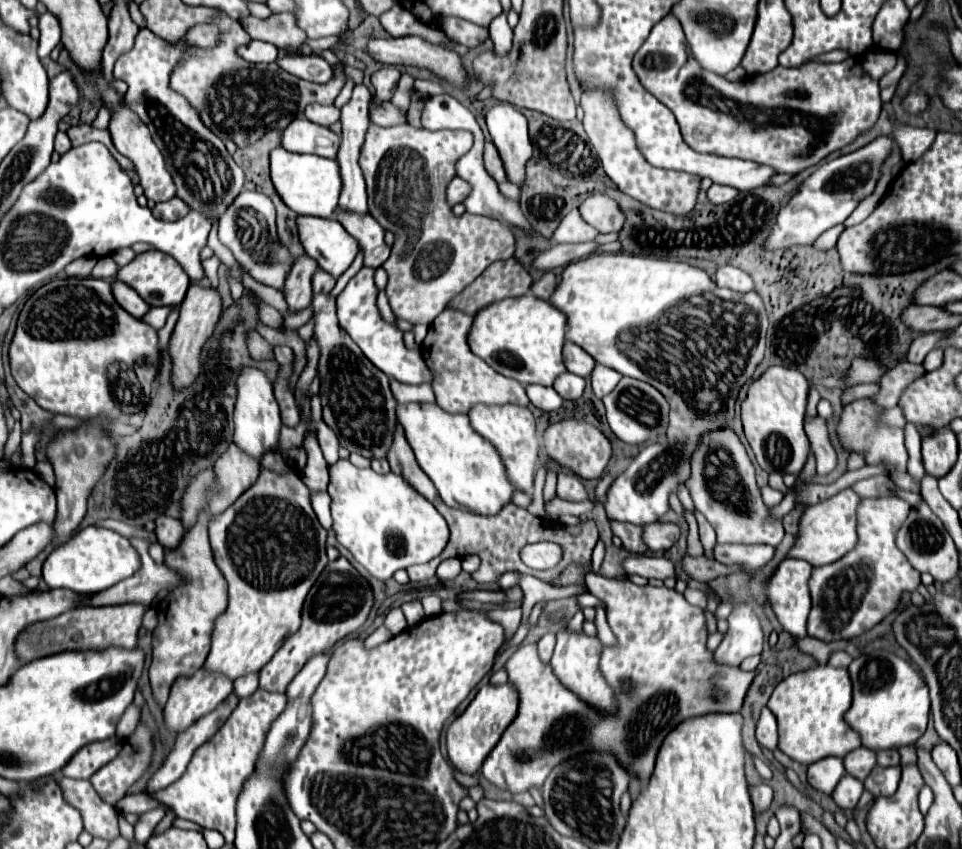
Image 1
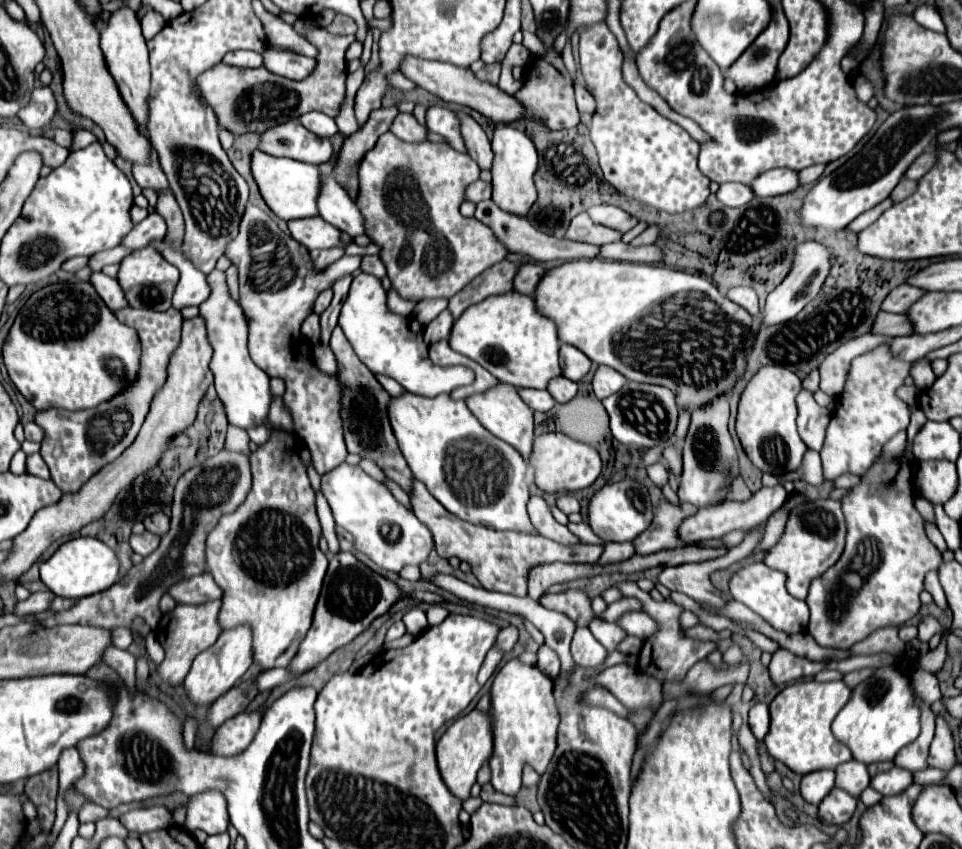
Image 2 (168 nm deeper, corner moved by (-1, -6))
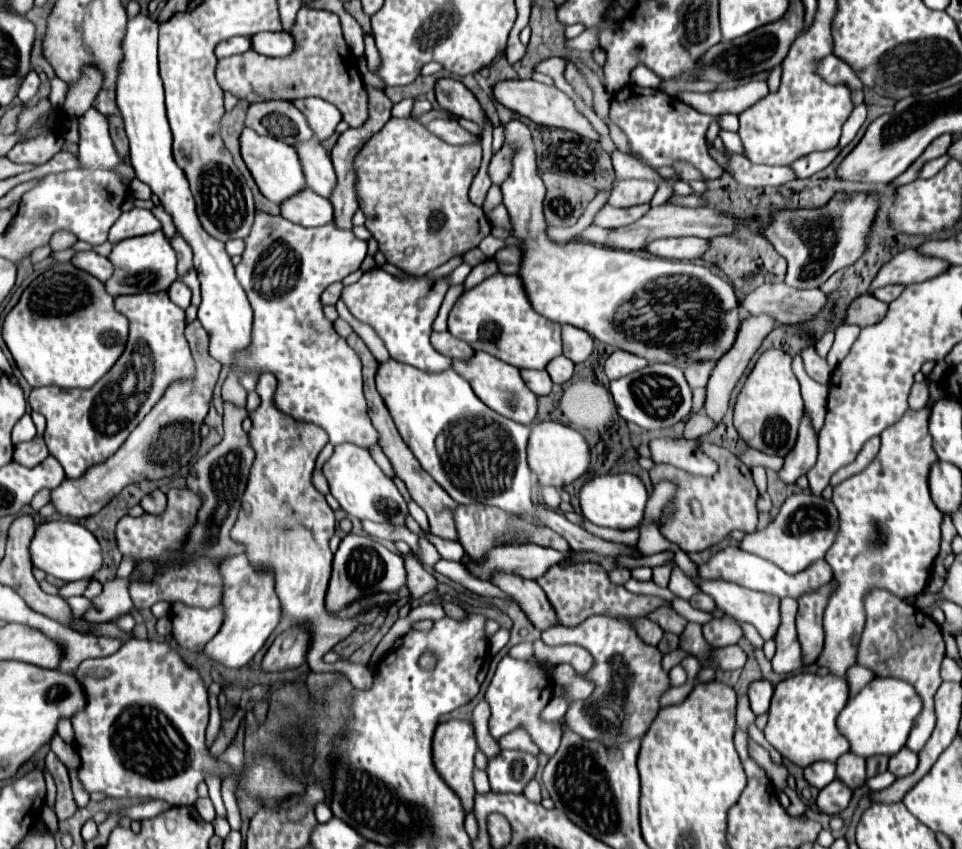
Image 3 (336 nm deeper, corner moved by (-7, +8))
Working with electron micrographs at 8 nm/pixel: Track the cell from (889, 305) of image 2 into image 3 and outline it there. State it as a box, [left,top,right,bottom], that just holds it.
[873,284,903,302]

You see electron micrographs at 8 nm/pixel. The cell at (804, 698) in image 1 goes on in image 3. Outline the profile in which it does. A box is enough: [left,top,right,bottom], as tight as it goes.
[765,672,849,768]

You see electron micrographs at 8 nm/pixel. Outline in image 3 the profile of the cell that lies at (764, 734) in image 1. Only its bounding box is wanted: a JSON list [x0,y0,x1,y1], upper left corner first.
[749,680,773,716]

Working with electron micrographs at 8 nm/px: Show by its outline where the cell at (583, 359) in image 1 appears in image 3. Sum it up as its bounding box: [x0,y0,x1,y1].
[563,324,593,364]

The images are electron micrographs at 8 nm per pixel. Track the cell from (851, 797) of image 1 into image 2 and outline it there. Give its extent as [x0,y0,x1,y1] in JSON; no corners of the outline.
[819,788,857,824]

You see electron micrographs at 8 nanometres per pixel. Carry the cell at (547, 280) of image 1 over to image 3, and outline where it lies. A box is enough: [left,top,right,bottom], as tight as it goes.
[495,246,523,274]

